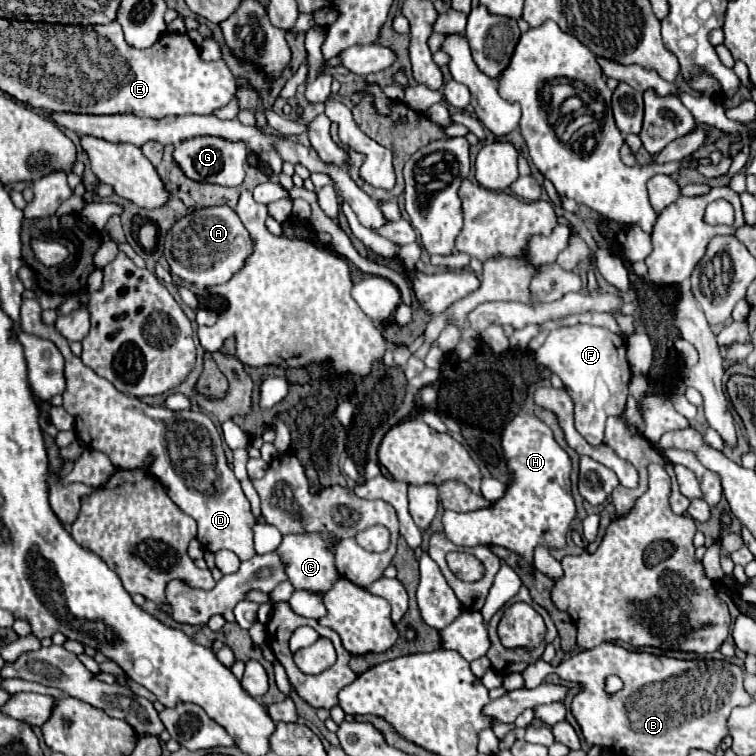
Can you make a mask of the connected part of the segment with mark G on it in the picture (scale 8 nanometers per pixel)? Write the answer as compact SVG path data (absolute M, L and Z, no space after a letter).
M193 137L185 139L175 147L175 161L181 165L183 173L193 181L217 183L225 187L235 187L243 183L245 177L245 161L247 161L247 145L243 141L227 141L223 137Z

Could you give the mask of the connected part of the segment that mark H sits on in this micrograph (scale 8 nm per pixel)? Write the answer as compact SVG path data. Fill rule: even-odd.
M525 411L517 413L503 431L503 453L507 457L513 481L505 495L489 509L473 513L443 513L443 531L455 543L463 547L475 545L501 545L523 557L521 565L533 563L533 549L537 545L565 547L569 523L575 517L575 503L571 497L571 459L553 439L551 429L535 415Z

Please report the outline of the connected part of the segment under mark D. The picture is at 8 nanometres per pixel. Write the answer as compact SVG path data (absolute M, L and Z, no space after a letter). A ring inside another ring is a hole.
M23 299L19 325L21 331L29 335L53 341L65 357L63 375L67 387L63 407L75 417L75 435L85 447L105 453L117 469L141 469L145 461L151 459L149 473L167 487L171 501L185 515L197 521L197 539L205 551L229 549L241 561L255 555L251 529L255 517L247 497L243 495L241 483L227 465L219 431L207 415L193 413L191 409L169 411L163 407L151 407L117 391L109 381L99 377L71 353L69 343L55 331L53 325L41 323L41 307L37 299Z

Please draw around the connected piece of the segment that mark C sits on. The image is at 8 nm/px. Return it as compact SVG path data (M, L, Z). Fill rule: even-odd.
M285 535L281 545L277 547L277 553L283 555L285 561L289 561L287 577L293 583L295 589L307 589L307 591L329 591L331 585L339 579L339 573L333 565L333 555L327 551L327 541L333 541L329 535Z

